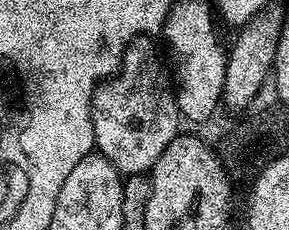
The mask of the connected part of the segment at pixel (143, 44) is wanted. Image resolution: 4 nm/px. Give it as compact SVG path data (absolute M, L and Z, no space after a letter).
M144 35L131 40L118 73L101 80L92 93L95 146L123 176L149 172L182 125L171 70L162 63L151 41Z

